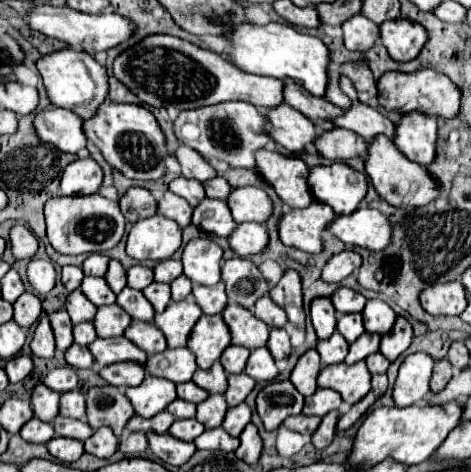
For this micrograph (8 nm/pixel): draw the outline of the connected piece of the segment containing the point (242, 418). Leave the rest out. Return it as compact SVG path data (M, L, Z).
M239 403L237 407L231 407L229 413L225 413L223 419L223 429L233 435L239 437L239 433L243 431L243 427L251 421L251 409L245 403Z

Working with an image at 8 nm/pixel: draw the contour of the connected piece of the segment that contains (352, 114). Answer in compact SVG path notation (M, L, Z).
M341 75L339 79L339 87L341 91L345 91L345 95L351 99L351 107L343 111L341 117L333 119L333 125L335 127L343 127L343 129L349 129L357 135L361 135L365 141L371 141L375 135L387 135L389 139L393 137L393 129L395 125L385 117L381 115L377 109L361 103L357 99L357 93L351 85L351 81L347 77Z

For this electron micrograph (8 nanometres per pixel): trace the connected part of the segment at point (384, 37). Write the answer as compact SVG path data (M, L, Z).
M401 17L381 23L379 33L379 39L387 47L391 59L395 61L415 59L427 41L427 31L419 23Z

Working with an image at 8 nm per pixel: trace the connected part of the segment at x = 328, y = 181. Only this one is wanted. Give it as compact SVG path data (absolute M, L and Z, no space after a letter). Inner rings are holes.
M345 163L315 165L309 169L307 181L315 199L333 207L337 215L353 213L367 193L365 175Z

